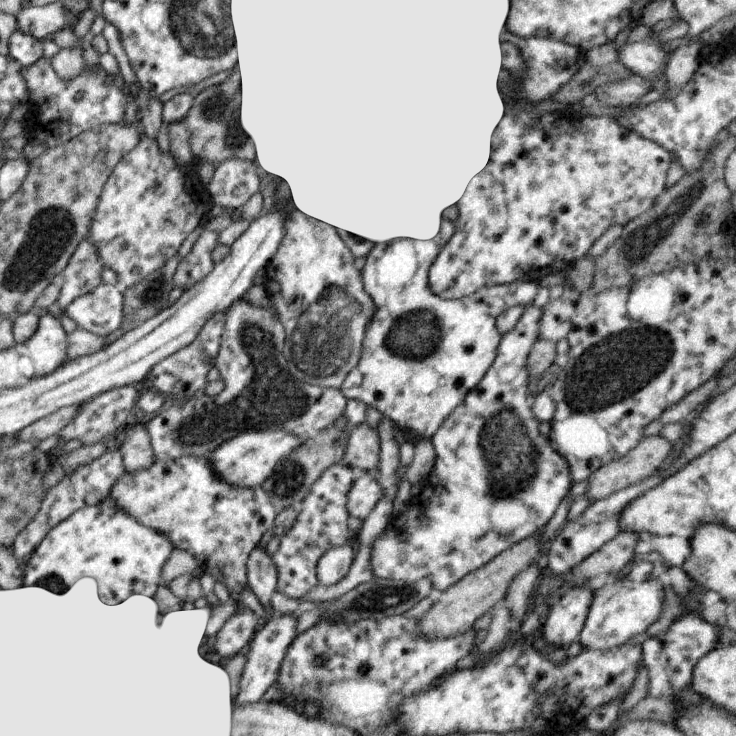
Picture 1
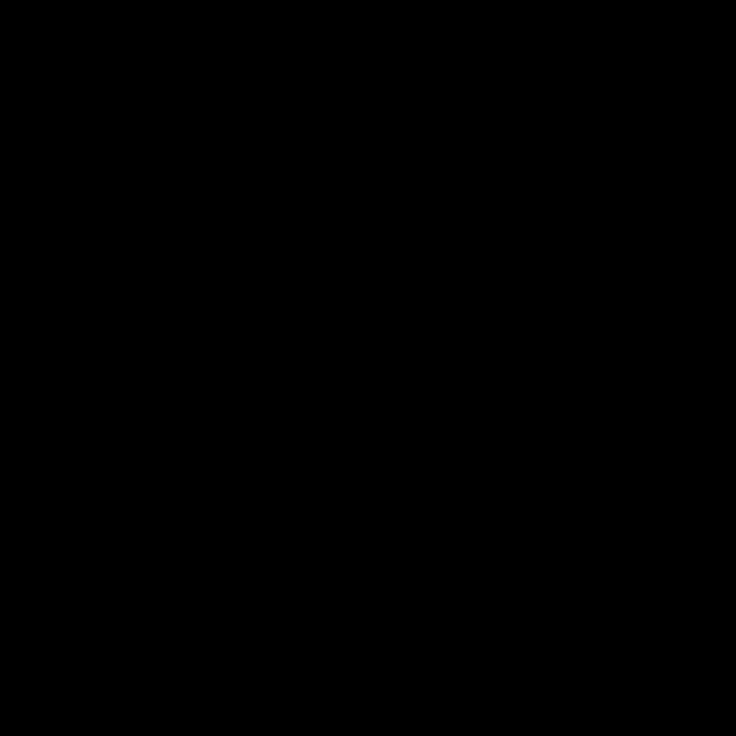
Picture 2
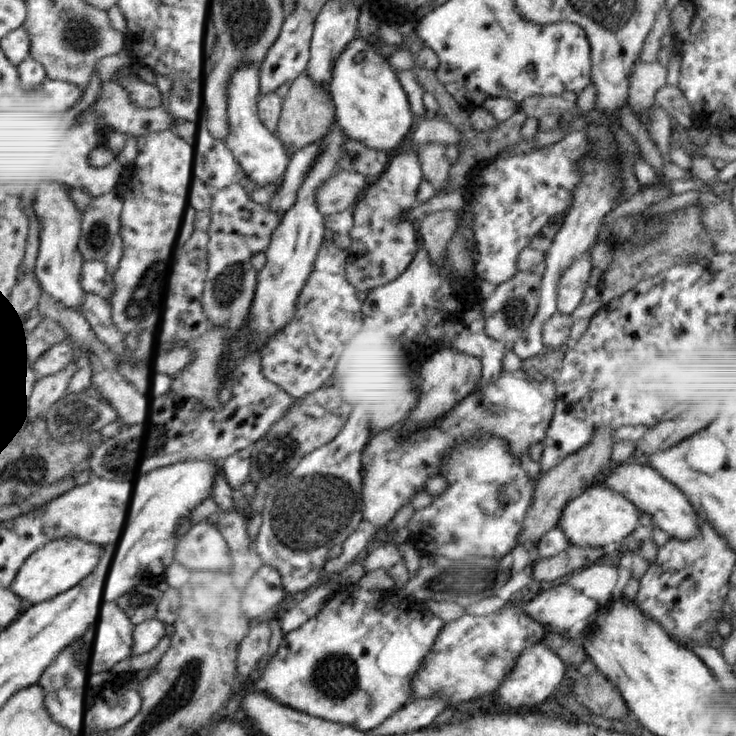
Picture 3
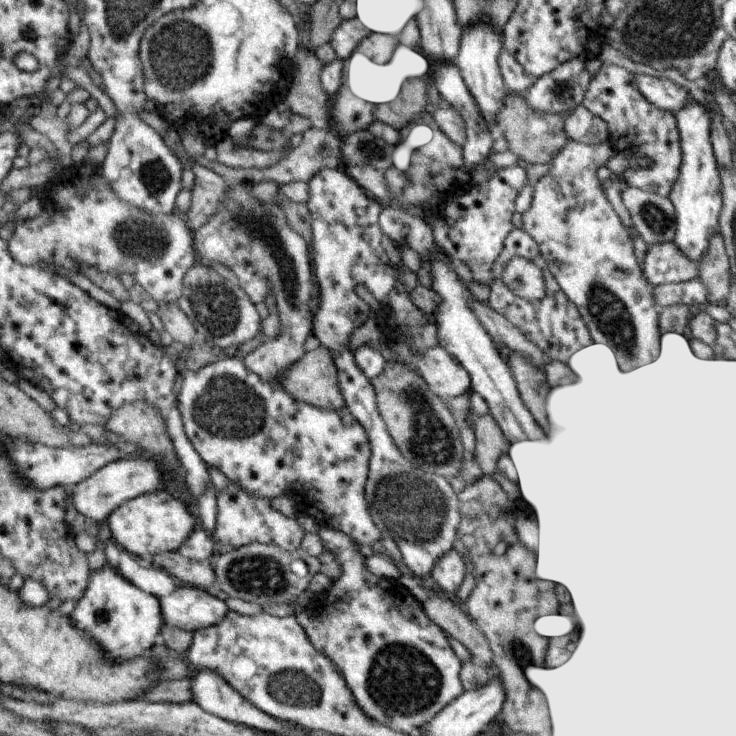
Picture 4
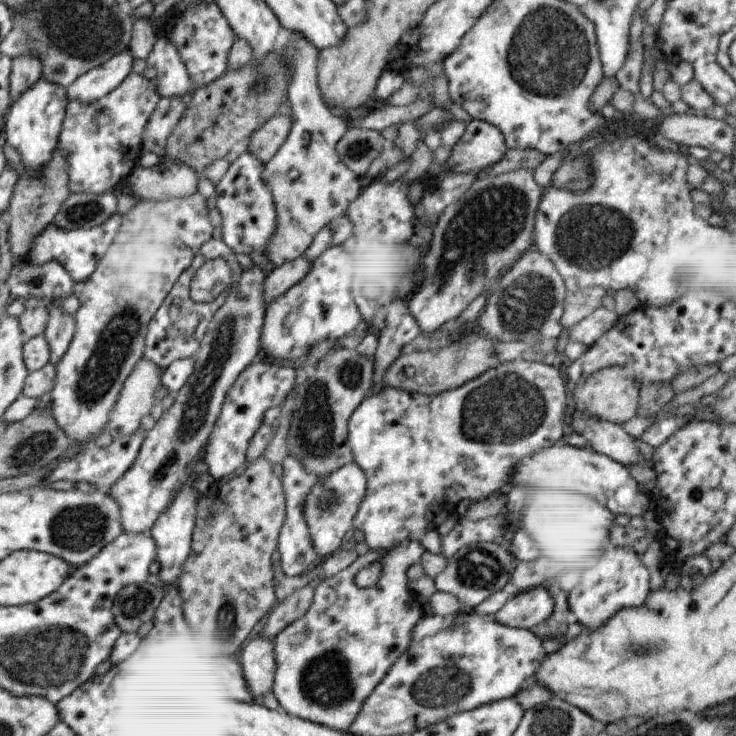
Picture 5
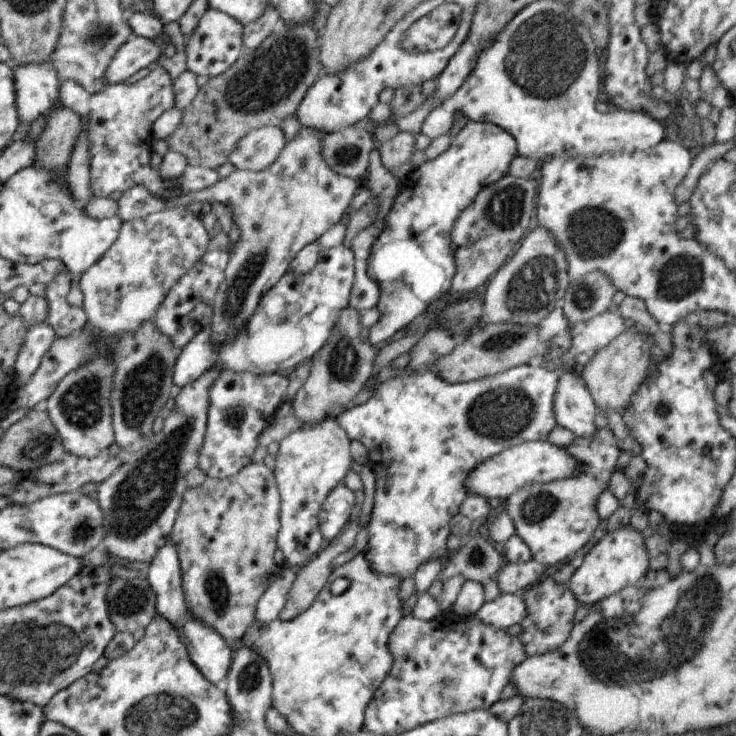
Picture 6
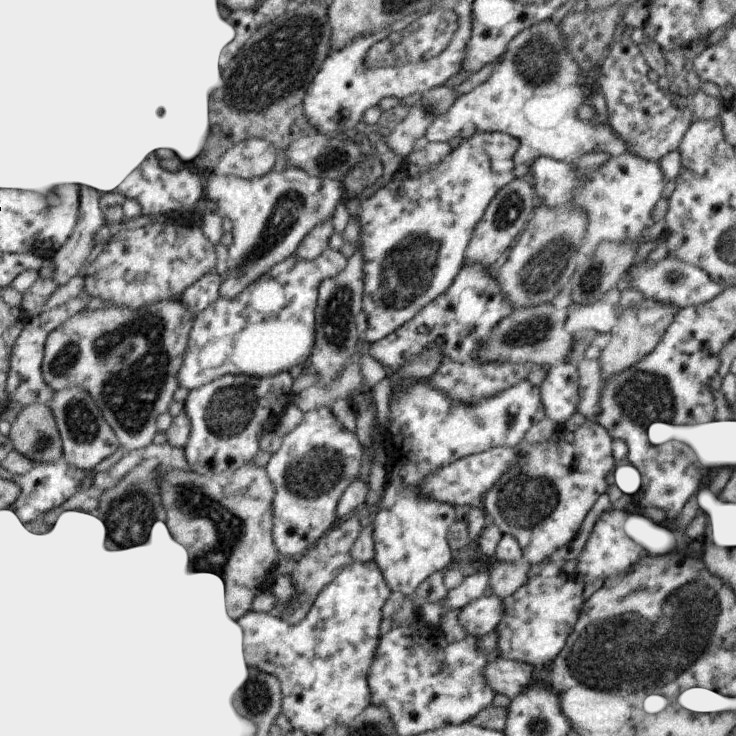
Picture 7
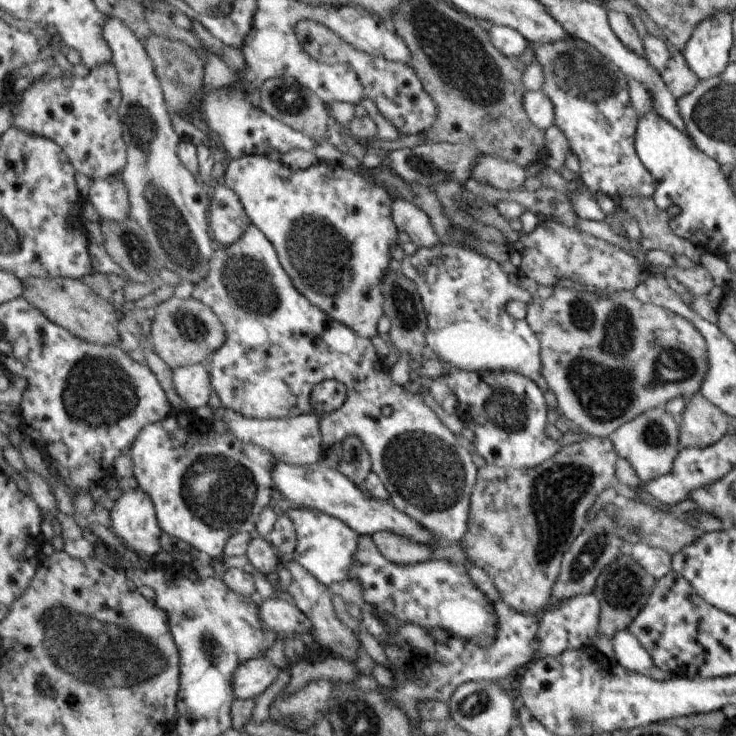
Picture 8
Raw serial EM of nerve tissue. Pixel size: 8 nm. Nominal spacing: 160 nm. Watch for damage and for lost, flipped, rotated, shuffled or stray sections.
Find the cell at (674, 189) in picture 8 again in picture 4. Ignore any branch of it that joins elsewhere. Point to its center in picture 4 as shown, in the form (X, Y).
(662, 264)

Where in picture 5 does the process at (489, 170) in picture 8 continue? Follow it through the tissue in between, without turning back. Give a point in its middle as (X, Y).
(267, 140)

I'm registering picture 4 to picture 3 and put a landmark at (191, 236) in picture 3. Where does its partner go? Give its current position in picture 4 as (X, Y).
(532, 238)

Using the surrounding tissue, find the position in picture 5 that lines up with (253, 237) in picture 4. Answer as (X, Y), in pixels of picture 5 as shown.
(482, 237)

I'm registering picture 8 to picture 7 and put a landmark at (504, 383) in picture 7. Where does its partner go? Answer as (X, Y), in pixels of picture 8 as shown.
(231, 383)

